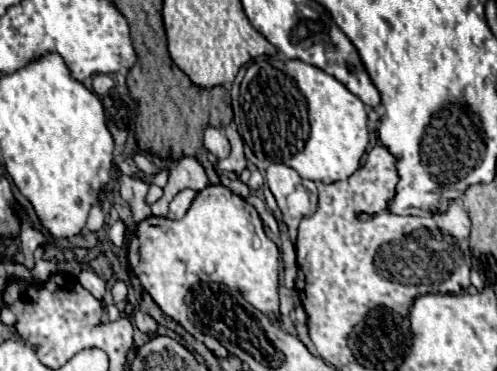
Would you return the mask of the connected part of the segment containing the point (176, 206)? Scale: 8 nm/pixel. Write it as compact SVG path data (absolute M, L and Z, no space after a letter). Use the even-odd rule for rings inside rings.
M184 189L184 191L178 191L176 197L172 199L170 203L170 211L168 211L168 219L182 219L184 213L188 211L192 199L196 197L196 191L192 189Z

